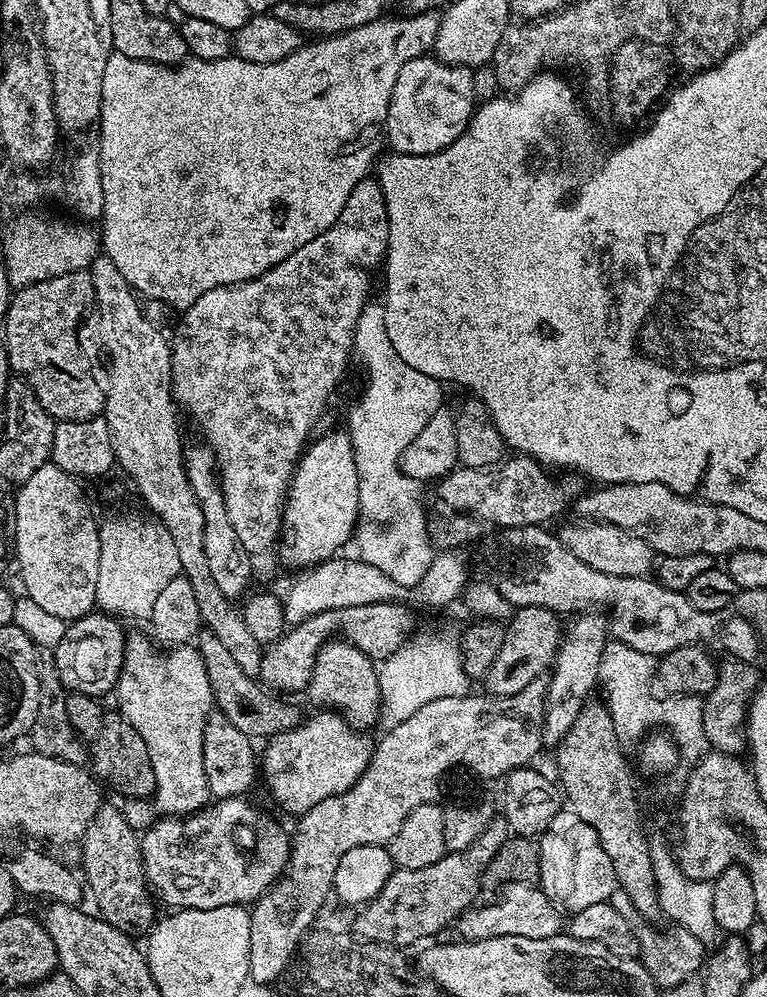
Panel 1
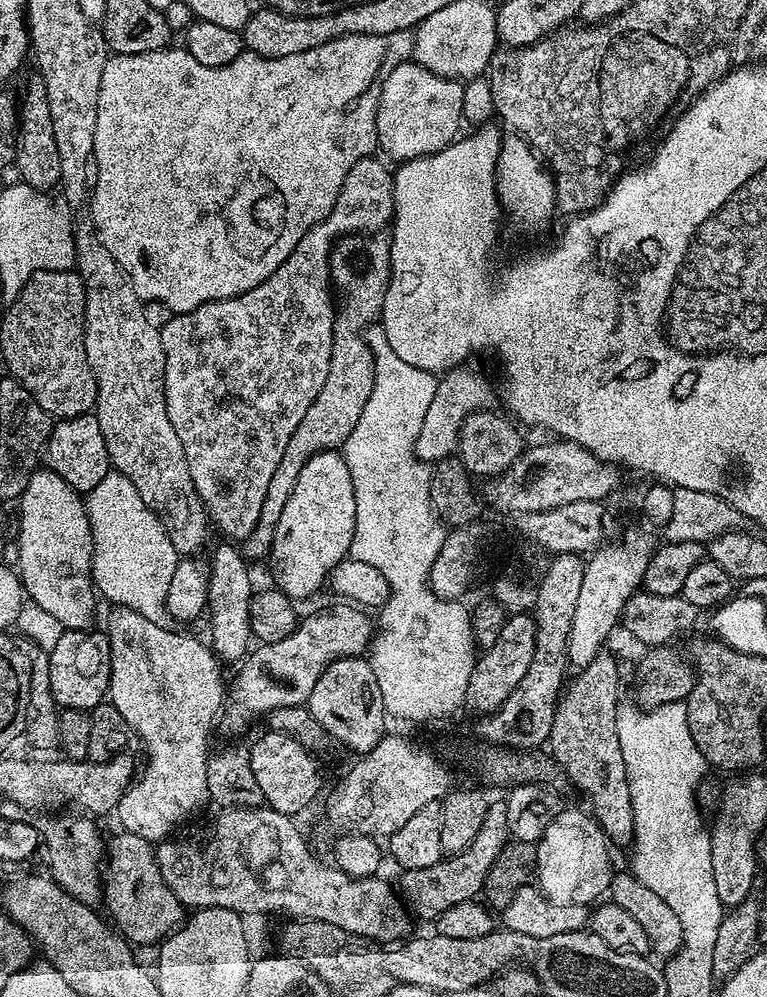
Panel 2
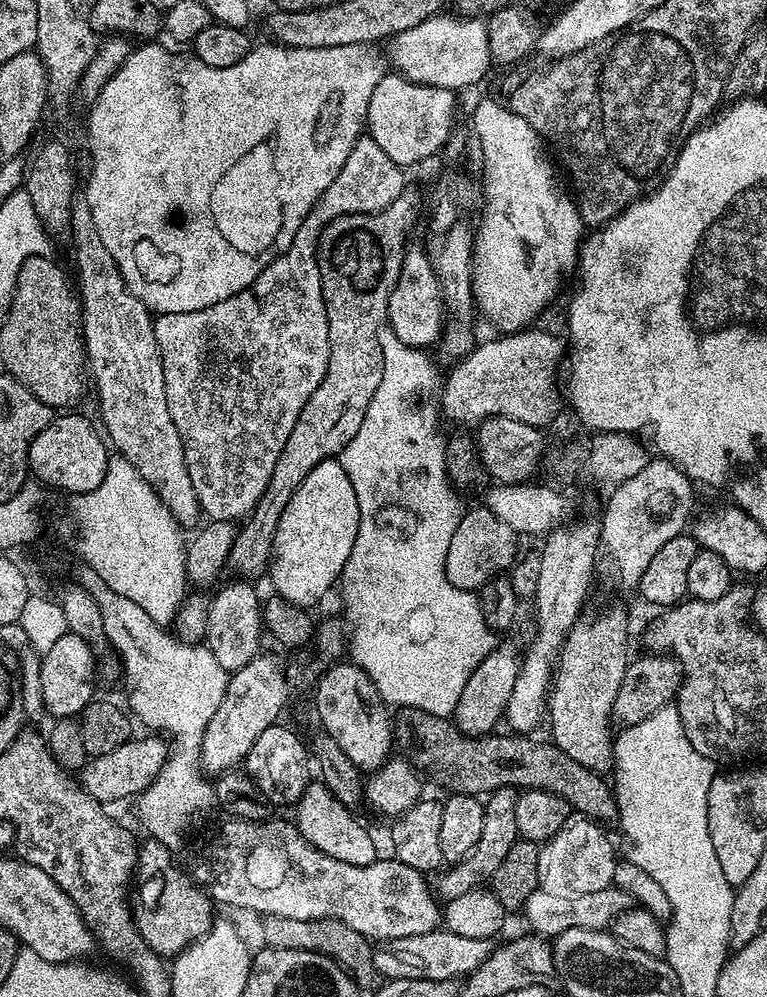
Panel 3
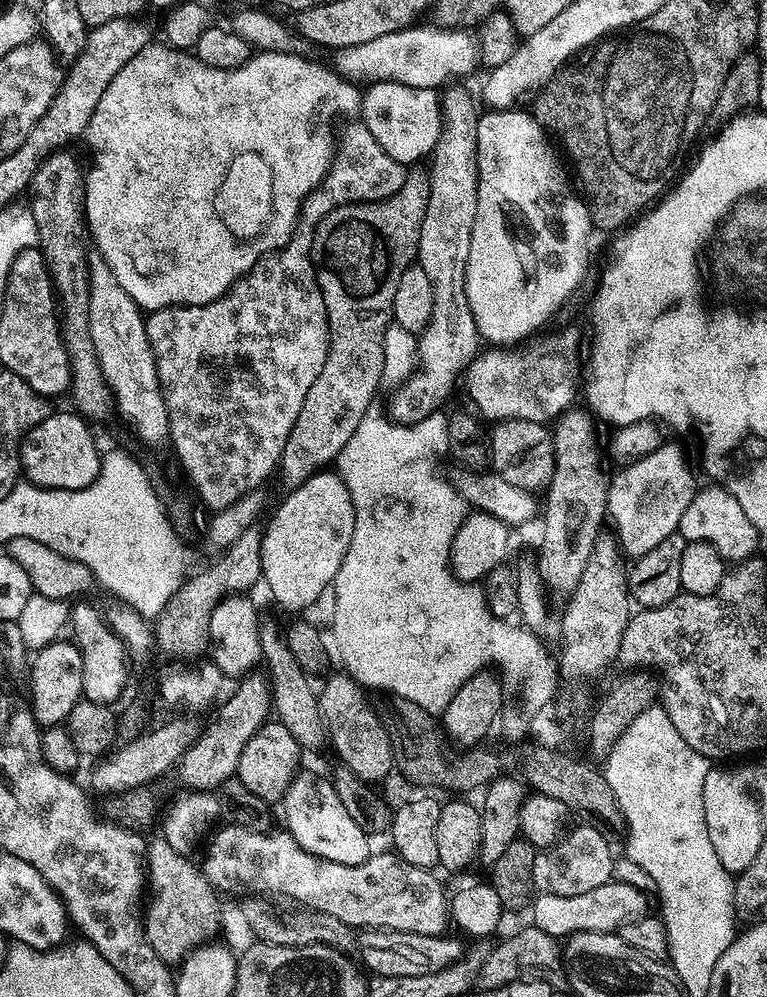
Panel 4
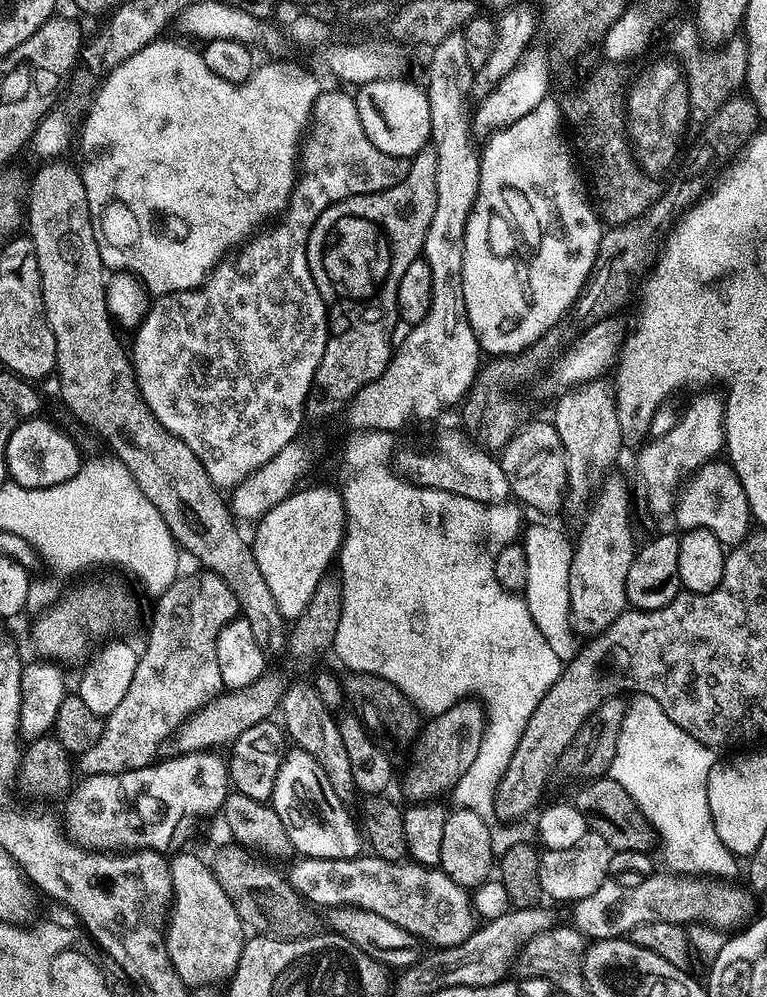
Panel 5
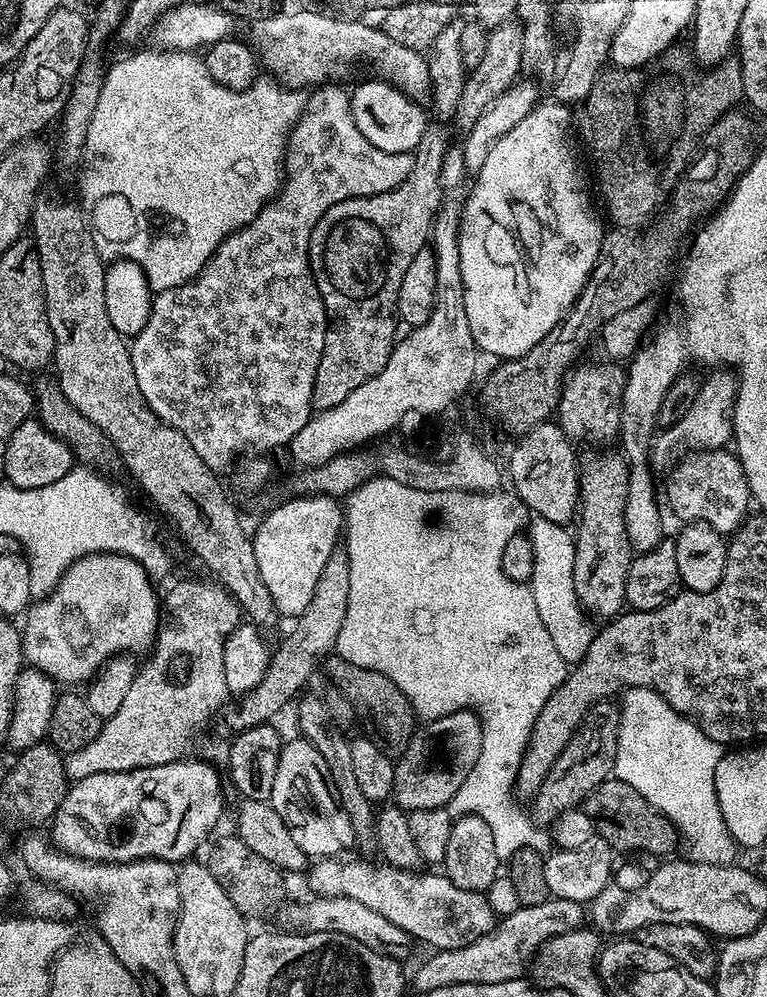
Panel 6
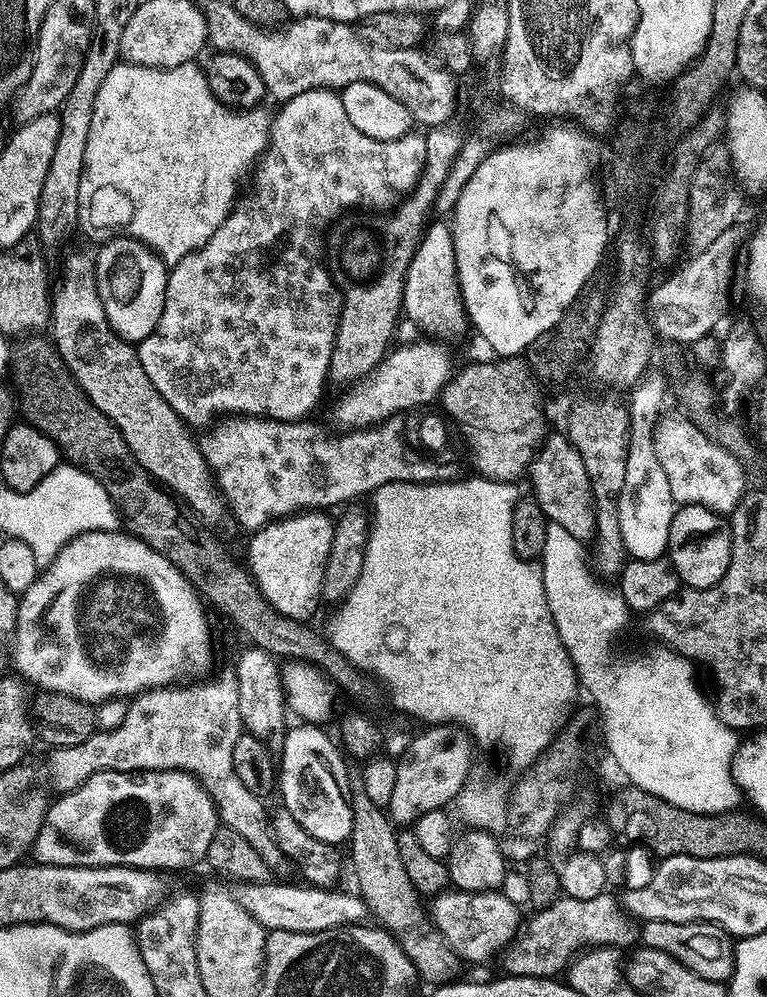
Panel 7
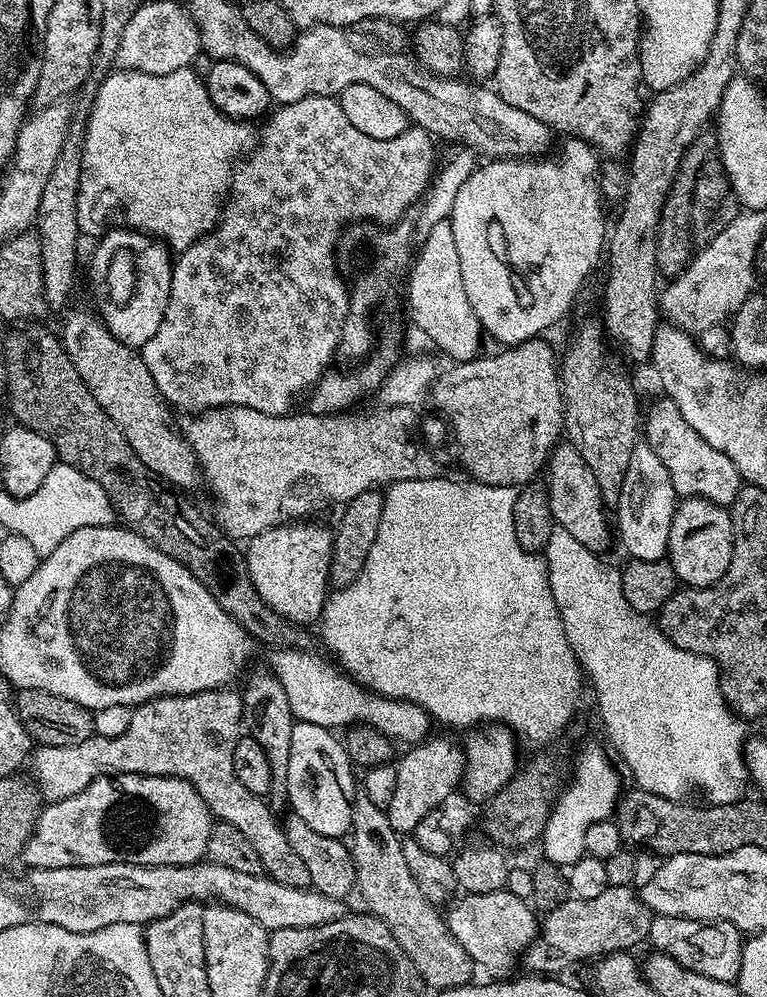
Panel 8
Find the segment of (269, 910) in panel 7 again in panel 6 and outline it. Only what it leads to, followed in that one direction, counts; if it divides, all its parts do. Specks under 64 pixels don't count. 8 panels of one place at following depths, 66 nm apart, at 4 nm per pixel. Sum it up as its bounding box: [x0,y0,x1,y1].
[287,895,414,958]

